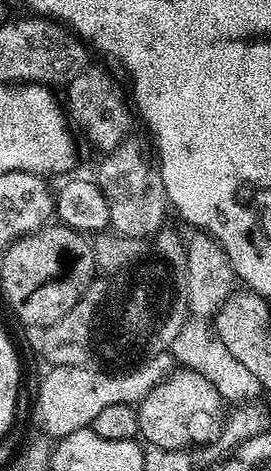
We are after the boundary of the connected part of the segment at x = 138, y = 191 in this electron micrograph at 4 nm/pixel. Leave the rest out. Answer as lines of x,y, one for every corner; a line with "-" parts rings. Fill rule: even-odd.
133,139
123,141
120,147
105,154
101,160
96,180
100,191
104,191
104,199
108,199
110,229
124,237
154,237
163,228
166,209
168,213
164,183
155,162
146,158
141,143

